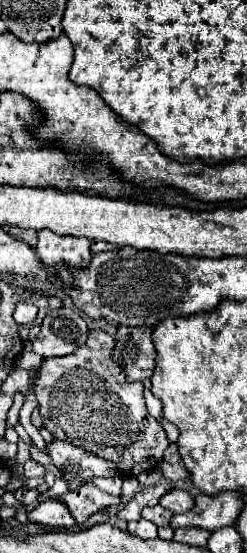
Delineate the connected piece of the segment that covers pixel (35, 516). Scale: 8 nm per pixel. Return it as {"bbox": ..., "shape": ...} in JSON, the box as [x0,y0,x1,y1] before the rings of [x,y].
{"bbox":[28,499,76,529],"shape":[[[50,499],[44,503],[38,503],[36,509],[28,513],[28,521],[42,525],[42,527],[52,527],[52,529],[72,529],[76,525],[74,517],[68,513],[66,505]]]}

